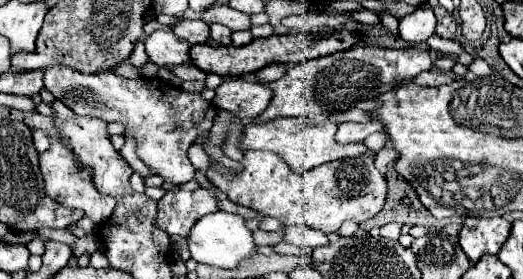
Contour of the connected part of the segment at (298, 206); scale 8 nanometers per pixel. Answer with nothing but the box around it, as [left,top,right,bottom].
[207,131,389,234]

